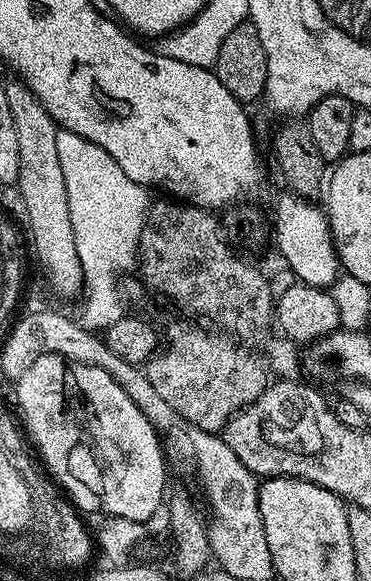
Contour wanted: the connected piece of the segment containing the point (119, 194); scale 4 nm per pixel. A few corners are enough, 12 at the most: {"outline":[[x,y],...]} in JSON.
{"outline":[[57,136],[83,272],[80,323],[125,316],[148,191],[97,144]]}

